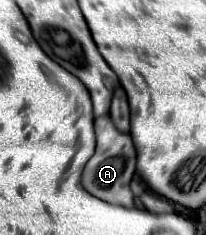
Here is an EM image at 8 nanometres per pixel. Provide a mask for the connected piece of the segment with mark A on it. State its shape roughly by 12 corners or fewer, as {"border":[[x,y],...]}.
{"border":[[109,116],[95,120],[97,148],[83,188],[99,200],[133,208],[131,136]]}

